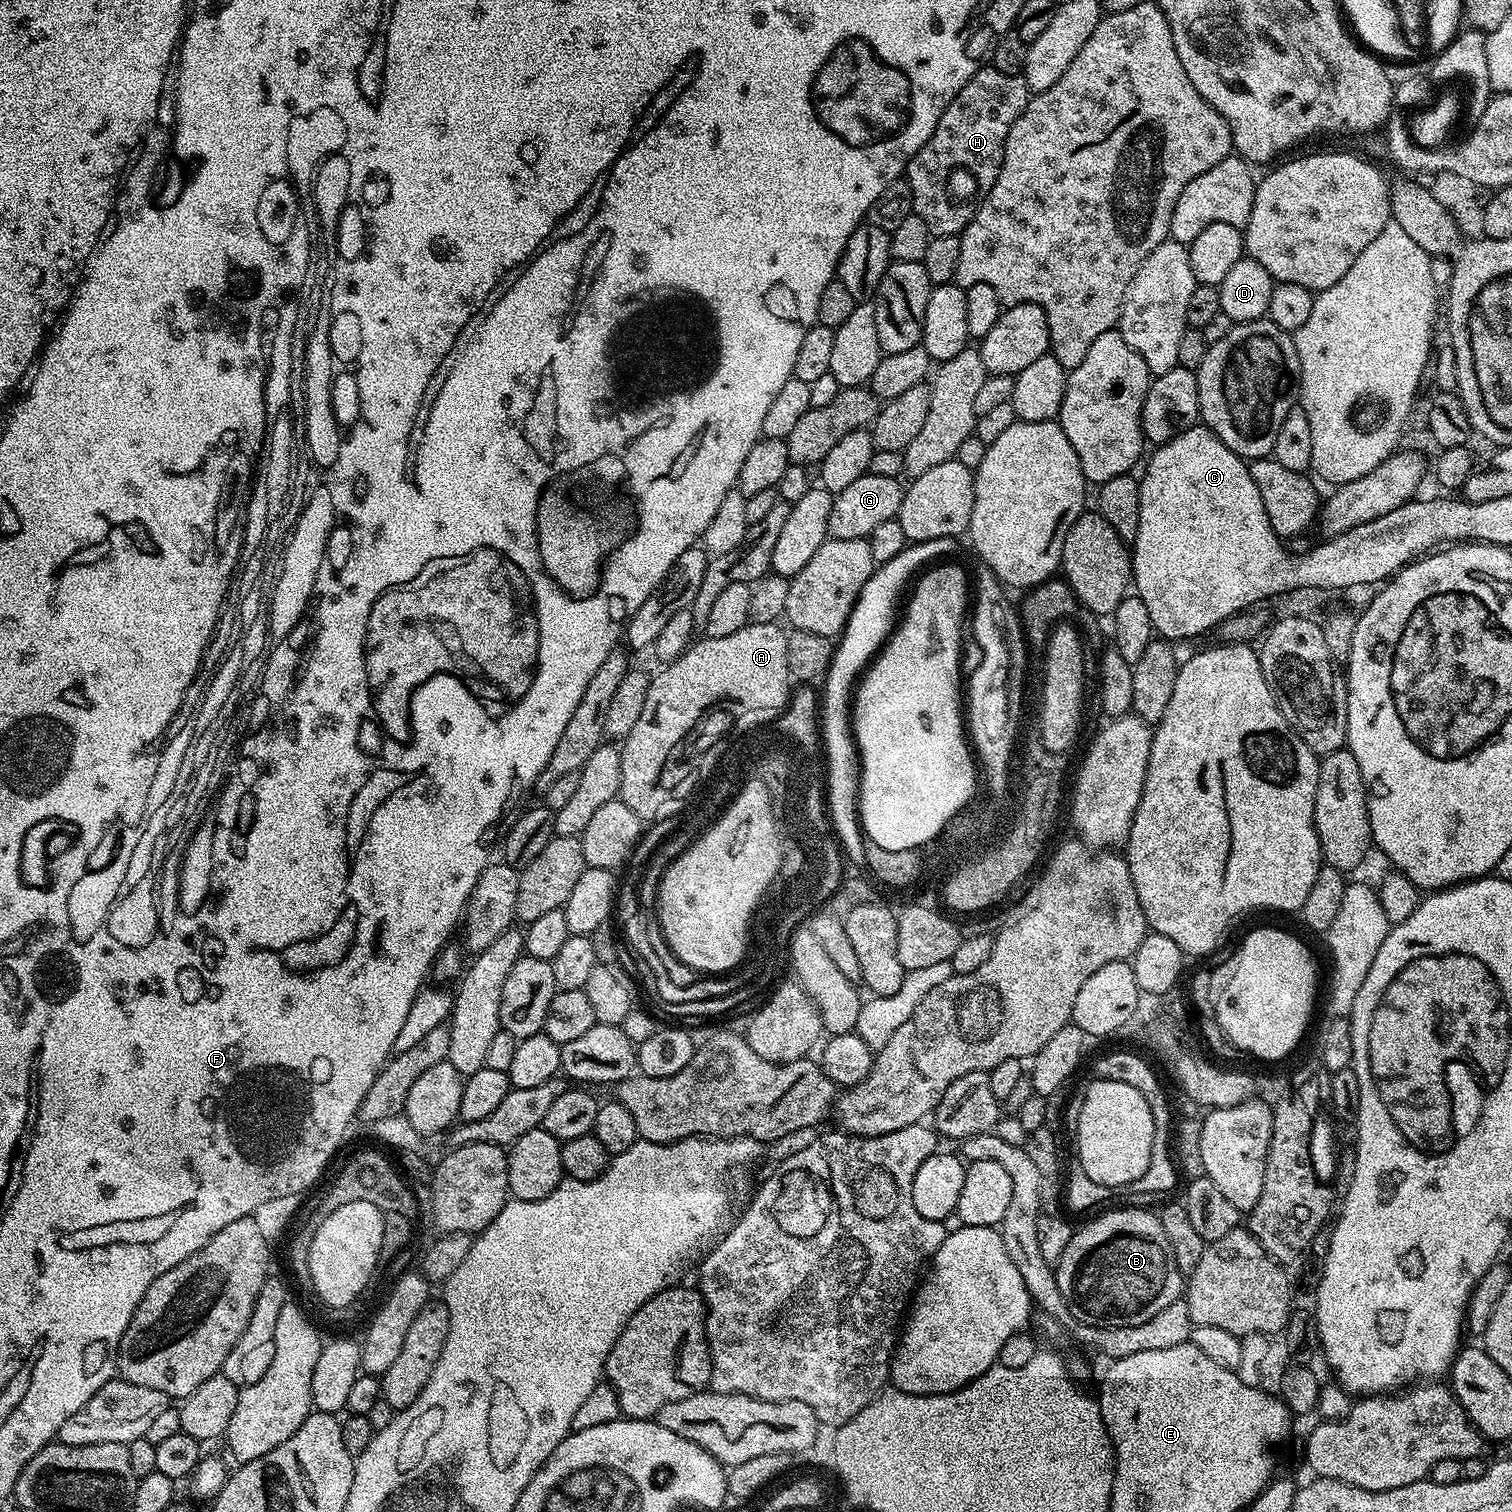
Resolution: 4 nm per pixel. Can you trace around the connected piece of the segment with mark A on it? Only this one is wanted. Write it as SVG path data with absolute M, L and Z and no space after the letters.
M749 623L726 638L700 638L673 664L663 665L665 672L661 684L649 683L642 714L634 722L634 730L624 737L620 748L622 778L618 799L626 802L642 822L652 822L656 805L654 785L656 772L668 756L668 748L684 736L684 728L700 716L704 704L712 704L716 696L736 696L756 704L756 714L776 714L789 703L790 677L786 666L786 632L779 623Z

